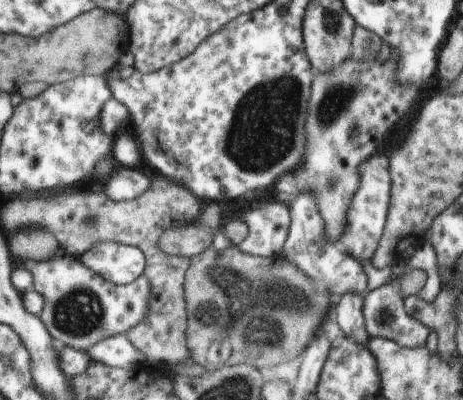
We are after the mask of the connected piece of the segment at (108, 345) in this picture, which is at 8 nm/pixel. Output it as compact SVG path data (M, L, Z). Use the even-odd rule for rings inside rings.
M124 334L102 339L102 342L94 345L88 353L92 360L126 371L144 361L144 357L130 344Z

